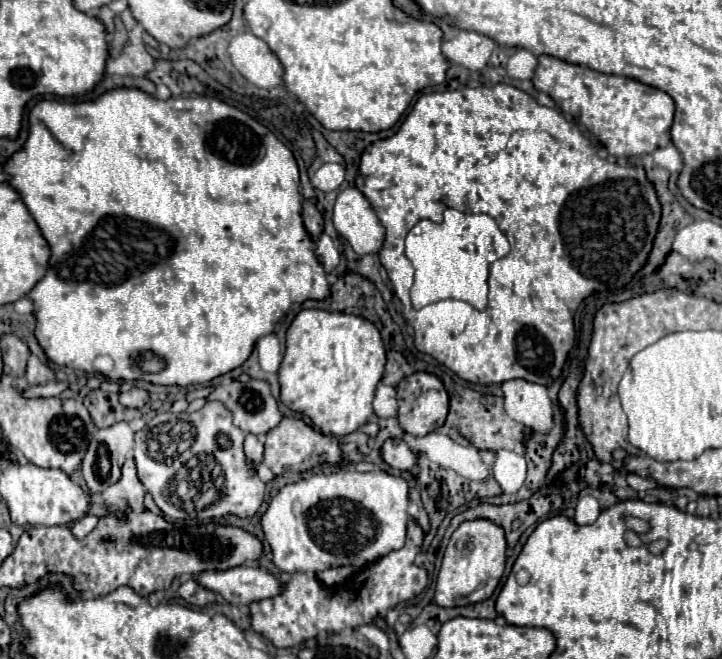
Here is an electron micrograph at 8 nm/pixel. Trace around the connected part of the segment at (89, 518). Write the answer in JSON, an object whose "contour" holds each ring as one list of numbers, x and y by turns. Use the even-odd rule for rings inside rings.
{"contour":[[88,513,88,515,84,515,82,519,78,519,78,521,72,523,72,533,74,533,78,539,82,539,82,537,86,537,86,535,96,527,96,523,98,523,98,517]]}

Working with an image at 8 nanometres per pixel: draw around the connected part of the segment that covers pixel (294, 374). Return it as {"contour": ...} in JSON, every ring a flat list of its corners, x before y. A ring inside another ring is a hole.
{"contour":[[302,309,286,331,286,353,278,369,282,403,312,419,324,435,348,435,372,415,372,399,382,379,386,353,380,331,364,317]]}

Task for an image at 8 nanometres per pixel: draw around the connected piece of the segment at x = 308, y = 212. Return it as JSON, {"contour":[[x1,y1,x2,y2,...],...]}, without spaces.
{"contour":[[304,201,304,205,302,205,302,219,304,219,304,227,306,227,308,235,312,237,312,241,318,241,318,237,322,235,324,221,322,221,320,211,314,207,314,203]]}

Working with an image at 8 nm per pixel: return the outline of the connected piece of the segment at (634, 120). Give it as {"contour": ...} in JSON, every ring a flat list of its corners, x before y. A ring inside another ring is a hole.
{"contour":[[540,55,532,83,538,91,550,95,556,105,582,123,612,157,638,157,652,153,660,145,670,145,670,125,674,119,672,99,654,87,622,75,604,75,584,65,572,65,562,59]]}

